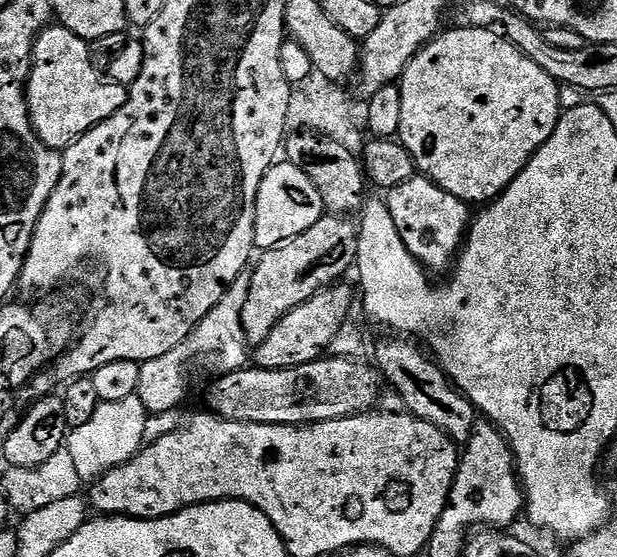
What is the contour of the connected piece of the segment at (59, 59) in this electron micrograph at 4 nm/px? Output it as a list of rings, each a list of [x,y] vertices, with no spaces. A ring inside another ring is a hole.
[[[50,25],[39,33],[37,44],[33,46],[33,68],[29,70],[27,98],[29,101],[29,120],[33,131],[53,151],[61,153],[76,143],[80,135],[87,134],[95,125],[107,121],[129,96],[128,86],[124,83],[112,83],[102,75],[93,63],[93,52],[86,40],[79,38],[71,29],[60,25]]]

